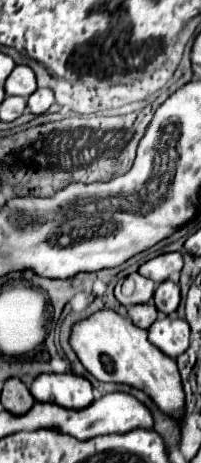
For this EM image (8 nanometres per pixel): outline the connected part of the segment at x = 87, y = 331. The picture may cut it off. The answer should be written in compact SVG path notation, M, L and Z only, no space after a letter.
M99 310L75 324L75 330L71 332L71 346L93 378L99 382L127 384L145 392L161 412L181 424L185 416L185 392L177 364L147 340L147 330L139 330L129 318L119 316L113 310Z

